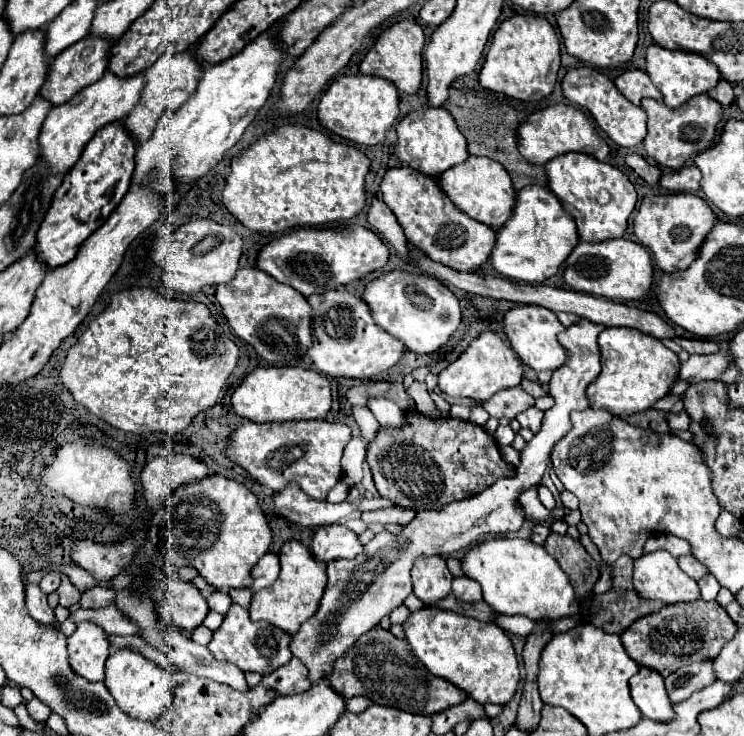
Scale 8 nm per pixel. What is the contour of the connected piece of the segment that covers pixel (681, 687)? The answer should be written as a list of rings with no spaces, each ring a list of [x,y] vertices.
[[[699,661],[665,677],[665,687],[671,703],[681,703],[689,699],[693,693],[711,685],[713,681],[713,661]]]

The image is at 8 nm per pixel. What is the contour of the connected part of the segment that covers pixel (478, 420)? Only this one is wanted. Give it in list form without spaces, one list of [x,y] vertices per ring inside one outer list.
[[[475,404],[471,407],[471,422],[476,423],[479,426],[485,426],[489,417],[489,414],[485,411],[481,404]]]

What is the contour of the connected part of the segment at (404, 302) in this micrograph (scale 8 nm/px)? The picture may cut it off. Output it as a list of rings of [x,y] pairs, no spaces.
[[[389,271],[367,283],[363,293],[365,303],[377,325],[401,339],[405,347],[417,355],[439,351],[461,323],[459,299],[437,279],[423,273]]]

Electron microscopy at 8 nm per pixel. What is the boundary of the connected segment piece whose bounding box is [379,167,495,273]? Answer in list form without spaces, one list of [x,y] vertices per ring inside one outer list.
[[[411,167],[389,169],[379,187],[381,199],[395,213],[407,241],[421,249],[427,257],[443,263],[457,271],[477,271],[491,255],[495,247],[495,231],[485,229],[485,225],[465,217],[451,201],[445,197],[443,189],[435,179],[415,171]]]

